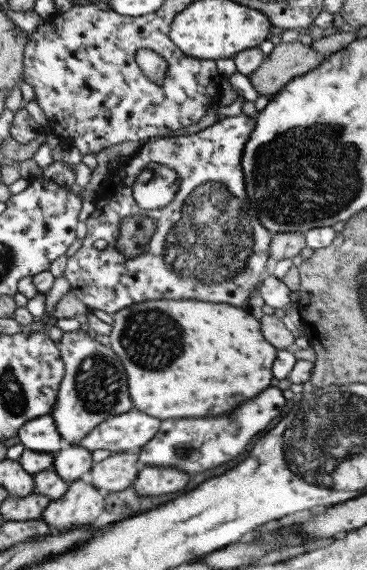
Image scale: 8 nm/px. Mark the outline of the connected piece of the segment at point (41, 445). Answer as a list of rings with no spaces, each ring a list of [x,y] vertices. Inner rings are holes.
[[[50,414],[27,421],[17,433],[17,439],[24,449],[49,454],[59,450],[61,438]]]

